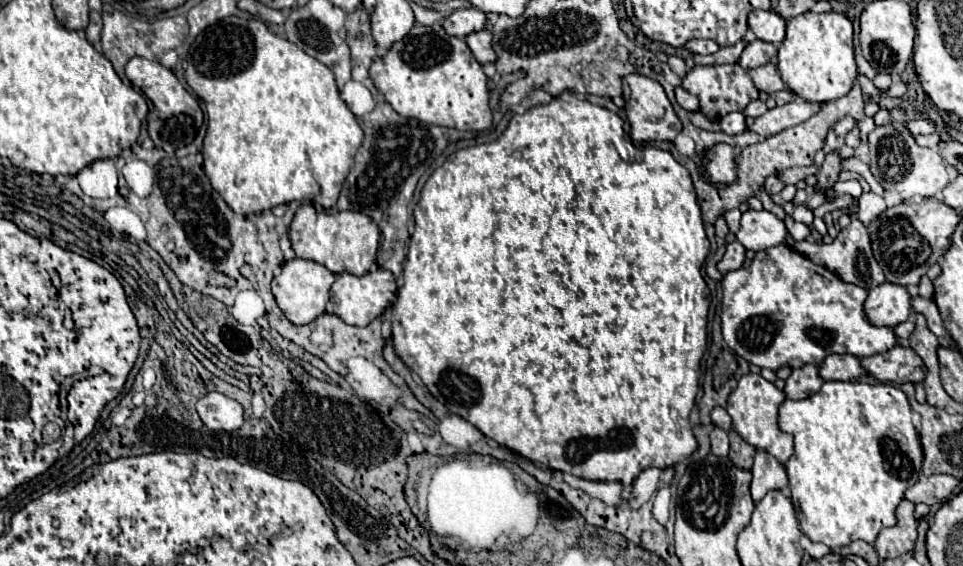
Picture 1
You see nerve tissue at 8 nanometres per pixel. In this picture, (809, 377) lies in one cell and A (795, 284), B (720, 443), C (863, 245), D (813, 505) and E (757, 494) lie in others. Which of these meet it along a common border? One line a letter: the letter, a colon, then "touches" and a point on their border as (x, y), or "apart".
A: touches (805, 364)
B: apart
C: apart
D: touches (807, 396)
E: apart

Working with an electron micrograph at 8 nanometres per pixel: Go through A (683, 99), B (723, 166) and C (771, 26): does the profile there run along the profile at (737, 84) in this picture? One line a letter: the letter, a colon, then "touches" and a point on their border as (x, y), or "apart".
A: touches (692, 94)
B: apart
C: apart

